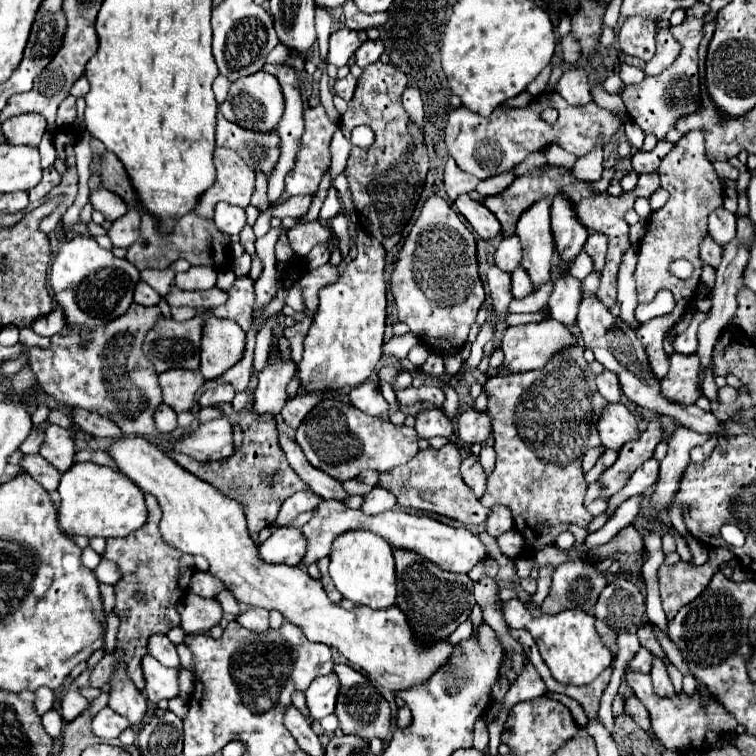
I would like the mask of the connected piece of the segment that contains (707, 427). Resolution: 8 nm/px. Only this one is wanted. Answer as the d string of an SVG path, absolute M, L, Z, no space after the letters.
M583 295L583 301L581 301L581 307L579 307L579 317L577 317L577 325L579 325L579 331L581 331L581 337L583 337L583 345L585 349L593 351L595 359L609 371L613 371L619 379L619 385L621 385L621 391L623 395L627 395L629 401L637 403L639 407L645 407L653 413L659 413L659 415L665 415L665 417L671 417L675 419L679 425L683 427L691 427L691 431L697 431L697 433L705 433L705 435L713 435L713 437L719 437L723 435L723 423L715 419L713 413L709 411L703 411L699 409L697 405L679 405L679 403L671 403L667 397L661 395L661 387L659 387L659 379L653 375L651 371L651 365L649 365L649 359L647 359L647 351L645 347L641 345L641 341L637 339L635 331L631 327L627 327L627 323L623 323L619 317L613 317L609 313L609 309L599 303L597 297L585 297Z

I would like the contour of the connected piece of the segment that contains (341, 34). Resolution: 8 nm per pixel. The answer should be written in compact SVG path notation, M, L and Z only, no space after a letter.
M341 27L337 29L331 39L329 39L329 63L337 65L337 67L343 67L351 55L359 49L359 45L363 45L363 41L359 39L359 33L357 31L351 31L347 27Z

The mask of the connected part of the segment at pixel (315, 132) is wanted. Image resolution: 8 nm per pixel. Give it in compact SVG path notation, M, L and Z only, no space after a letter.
M305 107L303 109L303 121L305 121L305 131L303 131L303 137L301 137L297 159L295 159L293 169L285 177L285 193L287 195L313 195L313 193L317 193L317 187L319 187L323 175L329 171L329 165L331 165L329 143L331 143L333 131L337 127L329 121L325 107Z

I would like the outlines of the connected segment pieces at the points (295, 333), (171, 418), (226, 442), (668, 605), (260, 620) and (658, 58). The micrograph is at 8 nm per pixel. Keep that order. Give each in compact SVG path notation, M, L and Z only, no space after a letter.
M305 317L303 323L297 323L295 327L287 327L287 329L283 331L283 335L289 337L289 341L291 341L291 357L293 357L295 363L299 363L299 359L301 359L303 339L305 339L305 335L307 335L307 331L309 331L309 325L311 325L311 319Z
M161 405L157 411L155 411L155 425L159 431L163 433L169 433L177 427L177 413L169 407L169 405Z
M215 419L199 425L193 435L175 443L175 451L185 453L197 461L215 461L229 457L233 449L233 427L227 419Z
M717 547L713 553L709 553L709 561L701 567L683 561L675 565L661 563L659 587L661 587L661 601L667 619L673 619L683 605L691 603L697 595L701 595L703 589L709 585L713 573L717 571L717 567L731 559L735 559L731 549Z
M249 609L245 613L241 613L237 617L237 621L249 629L249 631L255 631L255 633L263 633L269 629L269 613L265 609Z
M663 25L657 31L655 39L657 39L657 53L649 61L649 65L645 65L647 75L657 75L663 71L663 65L671 65L675 61L675 39L667 25Z

